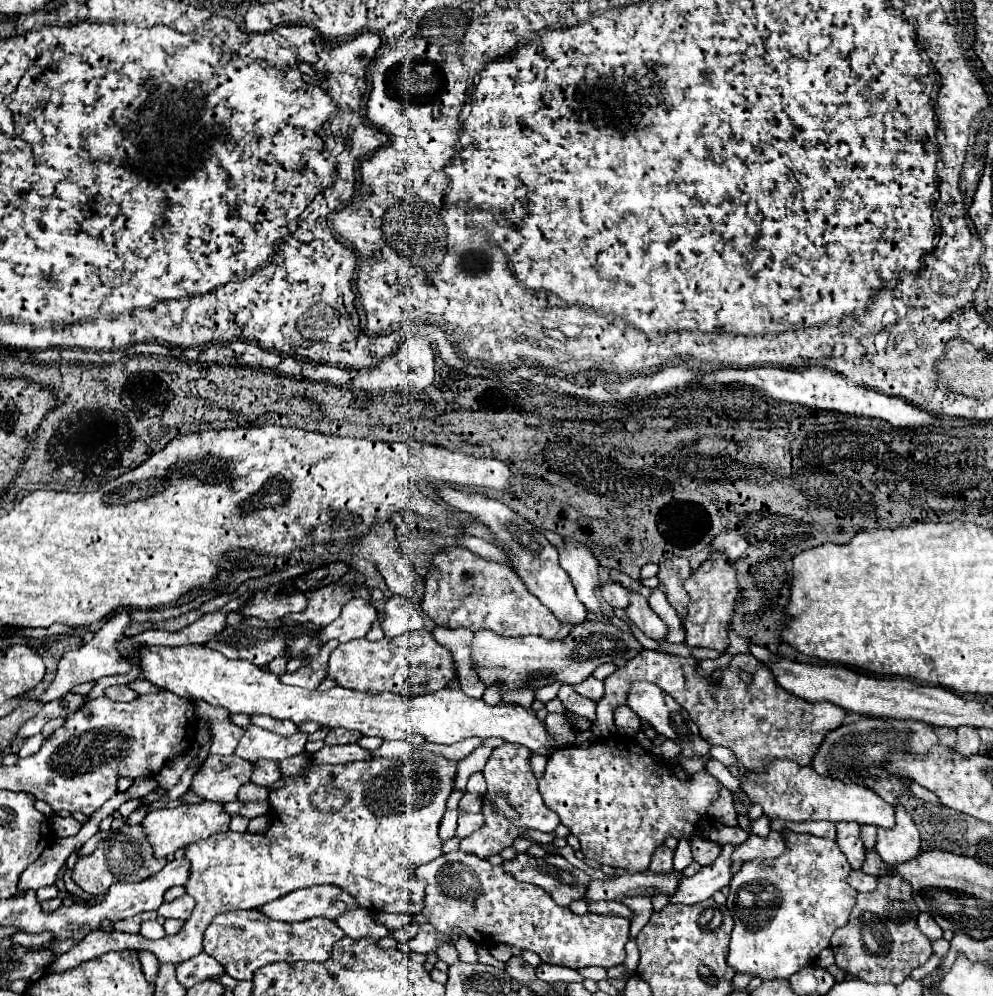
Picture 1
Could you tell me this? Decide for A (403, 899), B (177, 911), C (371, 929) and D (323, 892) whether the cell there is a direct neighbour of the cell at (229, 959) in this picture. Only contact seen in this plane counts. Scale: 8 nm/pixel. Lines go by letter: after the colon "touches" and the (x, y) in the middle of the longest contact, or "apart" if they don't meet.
A: touches (217, 915)
B: apart
C: touches (339, 927)
D: touches (293, 921)

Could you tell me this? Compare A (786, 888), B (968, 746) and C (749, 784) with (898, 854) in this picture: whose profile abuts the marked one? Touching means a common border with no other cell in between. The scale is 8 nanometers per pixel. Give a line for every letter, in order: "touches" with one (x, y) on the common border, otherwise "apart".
A: apart
B: apart
C: touches (894, 821)

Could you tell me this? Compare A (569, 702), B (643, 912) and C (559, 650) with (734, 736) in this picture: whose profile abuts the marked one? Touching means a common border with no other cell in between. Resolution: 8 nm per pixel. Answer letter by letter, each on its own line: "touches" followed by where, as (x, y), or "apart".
A: touches (595, 713)
B: apart
C: touches (635, 655)

